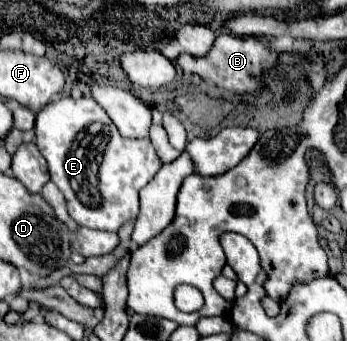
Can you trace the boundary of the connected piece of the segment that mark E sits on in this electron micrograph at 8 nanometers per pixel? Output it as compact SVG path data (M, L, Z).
M60 97L36 115L36 145L48 161L52 183L62 191L70 217L82 227L118 231L138 215L138 191L162 167L150 139L126 139L92 97Z

